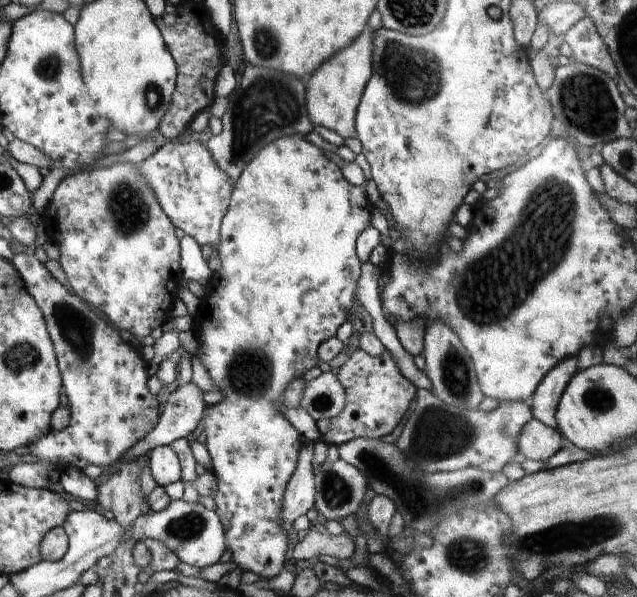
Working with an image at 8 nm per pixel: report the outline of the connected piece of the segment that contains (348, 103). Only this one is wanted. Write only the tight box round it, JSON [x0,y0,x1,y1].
[306,24,374,139]

